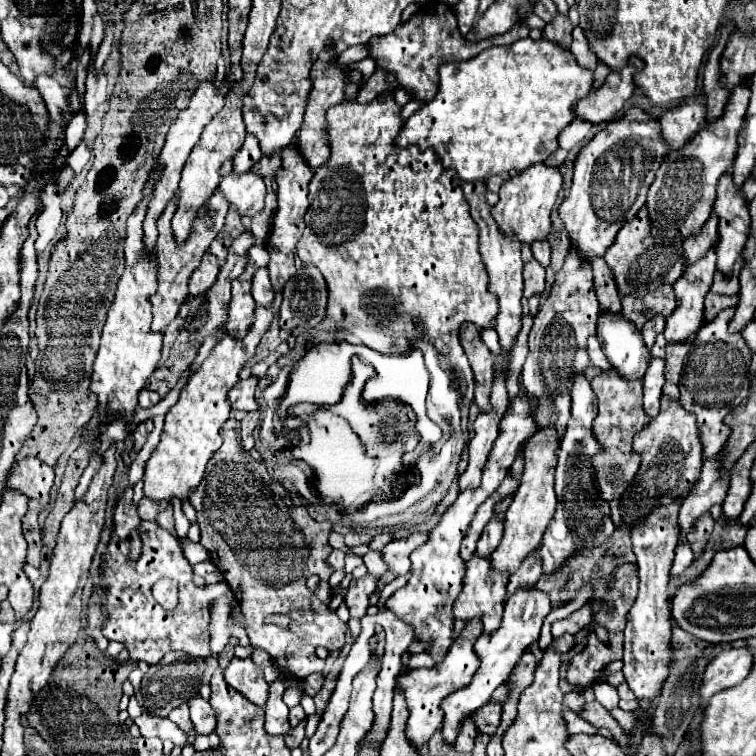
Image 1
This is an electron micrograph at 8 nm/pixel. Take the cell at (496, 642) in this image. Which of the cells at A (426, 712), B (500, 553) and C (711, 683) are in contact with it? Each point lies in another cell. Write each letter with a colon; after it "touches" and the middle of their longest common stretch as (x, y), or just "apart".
A: touches (463, 686)
B: apart
C: apart

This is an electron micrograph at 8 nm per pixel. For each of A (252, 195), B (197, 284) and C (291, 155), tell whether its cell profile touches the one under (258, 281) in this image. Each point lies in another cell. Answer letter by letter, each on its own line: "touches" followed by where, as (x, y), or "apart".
A: apart
B: apart
C: touches (269, 279)

